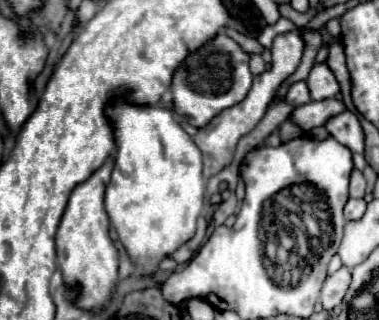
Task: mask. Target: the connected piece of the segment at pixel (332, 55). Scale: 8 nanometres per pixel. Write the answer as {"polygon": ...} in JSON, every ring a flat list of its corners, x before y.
{"polygon":[[331,39,329,43,329,55,327,55,327,65,333,71,335,79,339,81,341,95,343,95,343,103,349,111,355,111,355,105,351,101,351,83,349,83,349,71,345,67,345,55,343,55,343,45,339,39]]}

